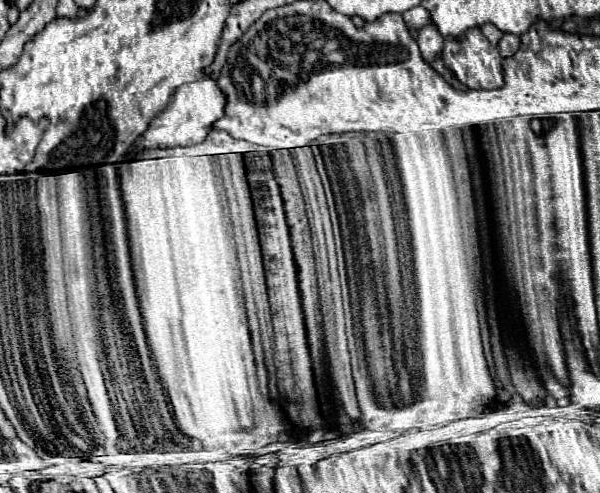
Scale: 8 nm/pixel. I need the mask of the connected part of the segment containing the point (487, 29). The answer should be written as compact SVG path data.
M486 23L486 25L482 25L482 27L480 27L480 31L484 33L484 37L486 37L492 45L498 45L498 41L500 41L500 37L502 37L502 31L500 31L498 27L494 27L494 25Z

